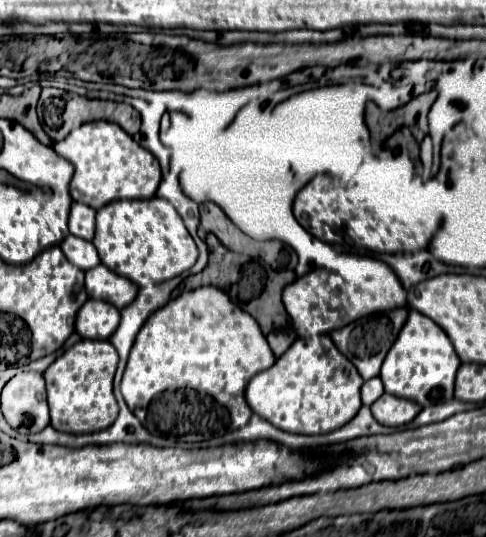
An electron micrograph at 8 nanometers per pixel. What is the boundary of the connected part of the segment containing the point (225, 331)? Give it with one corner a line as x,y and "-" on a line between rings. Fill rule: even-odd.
200,287
168,301
140,329
122,377
122,395
130,411
158,437
206,441
244,427
252,409
244,399
248,381
276,363
256,319
238,309
224,291
-
188,399
188,433
186,433

